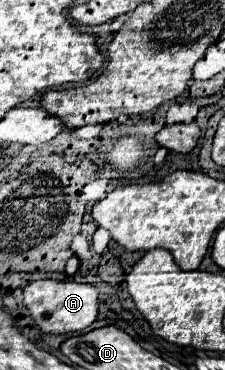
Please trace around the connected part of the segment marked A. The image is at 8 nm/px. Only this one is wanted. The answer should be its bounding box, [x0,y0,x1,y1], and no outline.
[23,279,99,333]

